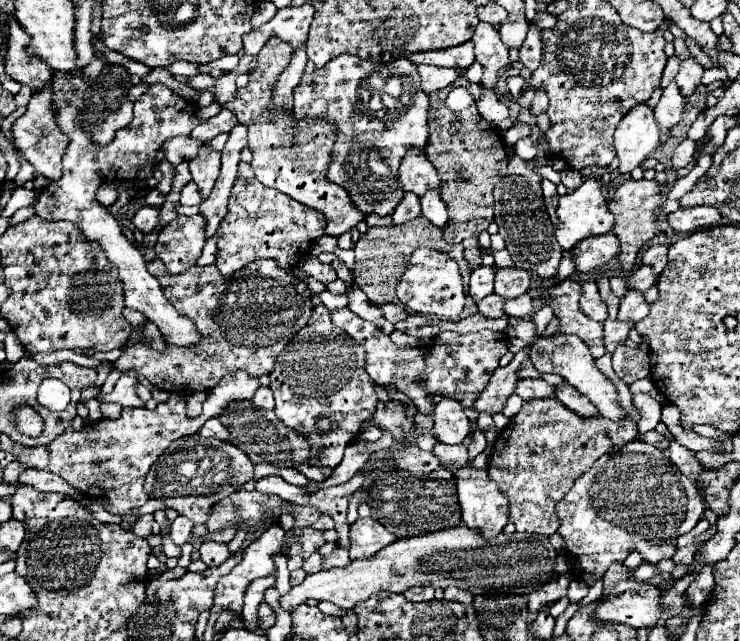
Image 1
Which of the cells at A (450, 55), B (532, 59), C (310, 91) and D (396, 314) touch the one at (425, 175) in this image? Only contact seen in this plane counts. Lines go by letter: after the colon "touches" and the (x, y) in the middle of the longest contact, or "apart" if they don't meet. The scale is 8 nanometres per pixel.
A: apart
B: apart
C: touches (400, 163)
D: apart

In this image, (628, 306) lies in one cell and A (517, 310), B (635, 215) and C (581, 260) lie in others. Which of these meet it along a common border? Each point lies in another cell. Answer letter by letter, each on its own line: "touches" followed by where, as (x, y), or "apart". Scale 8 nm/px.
A: apart
B: apart
C: apart

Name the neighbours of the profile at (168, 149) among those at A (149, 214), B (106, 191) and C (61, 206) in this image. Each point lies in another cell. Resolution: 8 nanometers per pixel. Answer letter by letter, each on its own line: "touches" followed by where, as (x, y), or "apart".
A: apart
B: apart
C: touches (172, 137)

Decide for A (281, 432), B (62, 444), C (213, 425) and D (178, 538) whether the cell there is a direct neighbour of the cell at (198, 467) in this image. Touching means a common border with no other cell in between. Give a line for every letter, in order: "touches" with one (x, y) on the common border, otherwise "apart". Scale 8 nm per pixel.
A: touches (241, 450)
B: touches (158, 457)
C: touches (212, 437)
D: touches (187, 518)

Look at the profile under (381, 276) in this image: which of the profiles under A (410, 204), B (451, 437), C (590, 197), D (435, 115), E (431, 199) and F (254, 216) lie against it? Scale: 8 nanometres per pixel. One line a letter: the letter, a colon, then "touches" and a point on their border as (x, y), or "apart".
A: touches (406, 221)
B: apart
C: apart
D: touches (461, 245)
E: touches (431, 222)
F: apart

